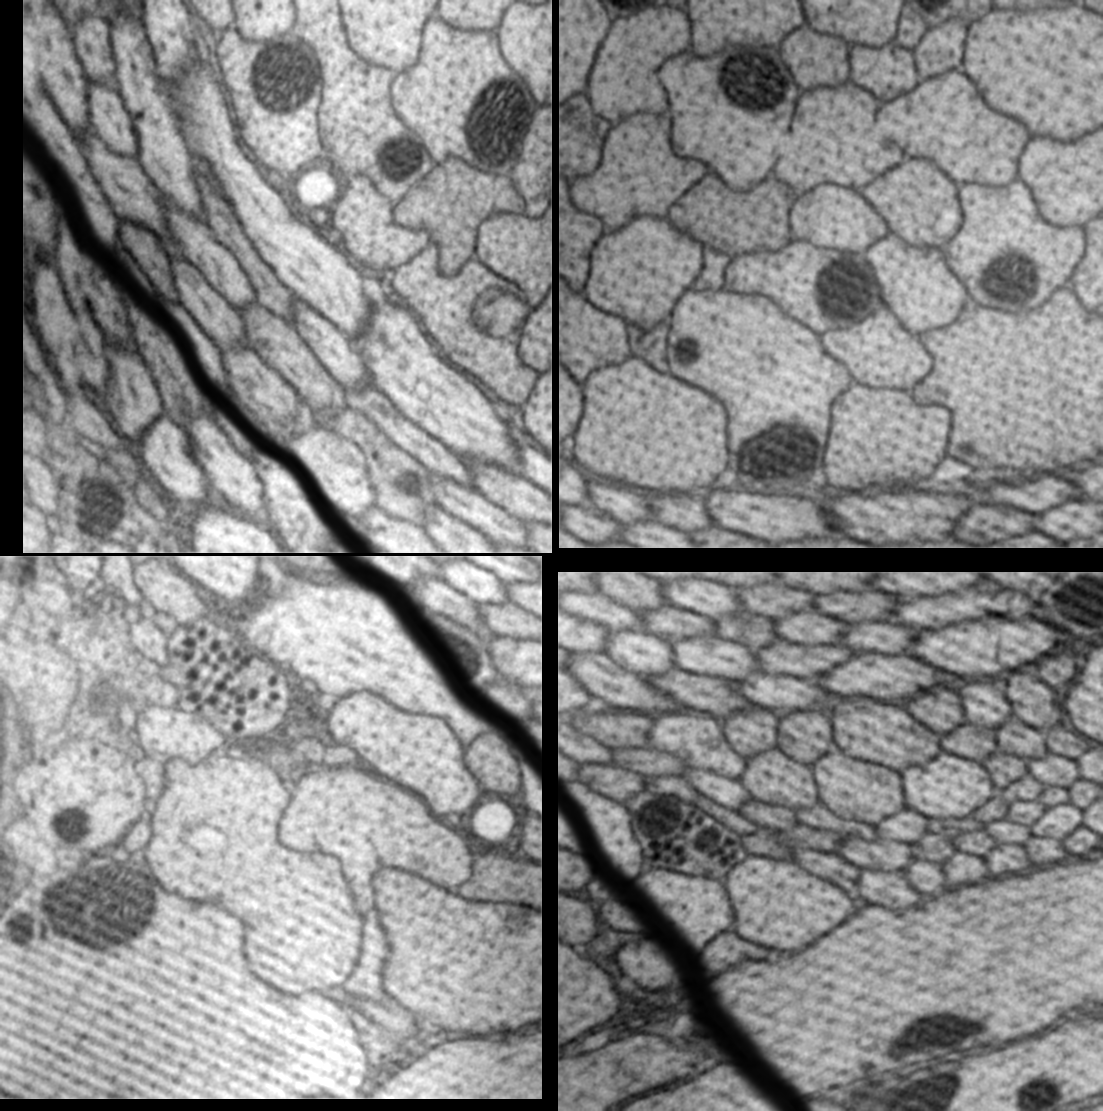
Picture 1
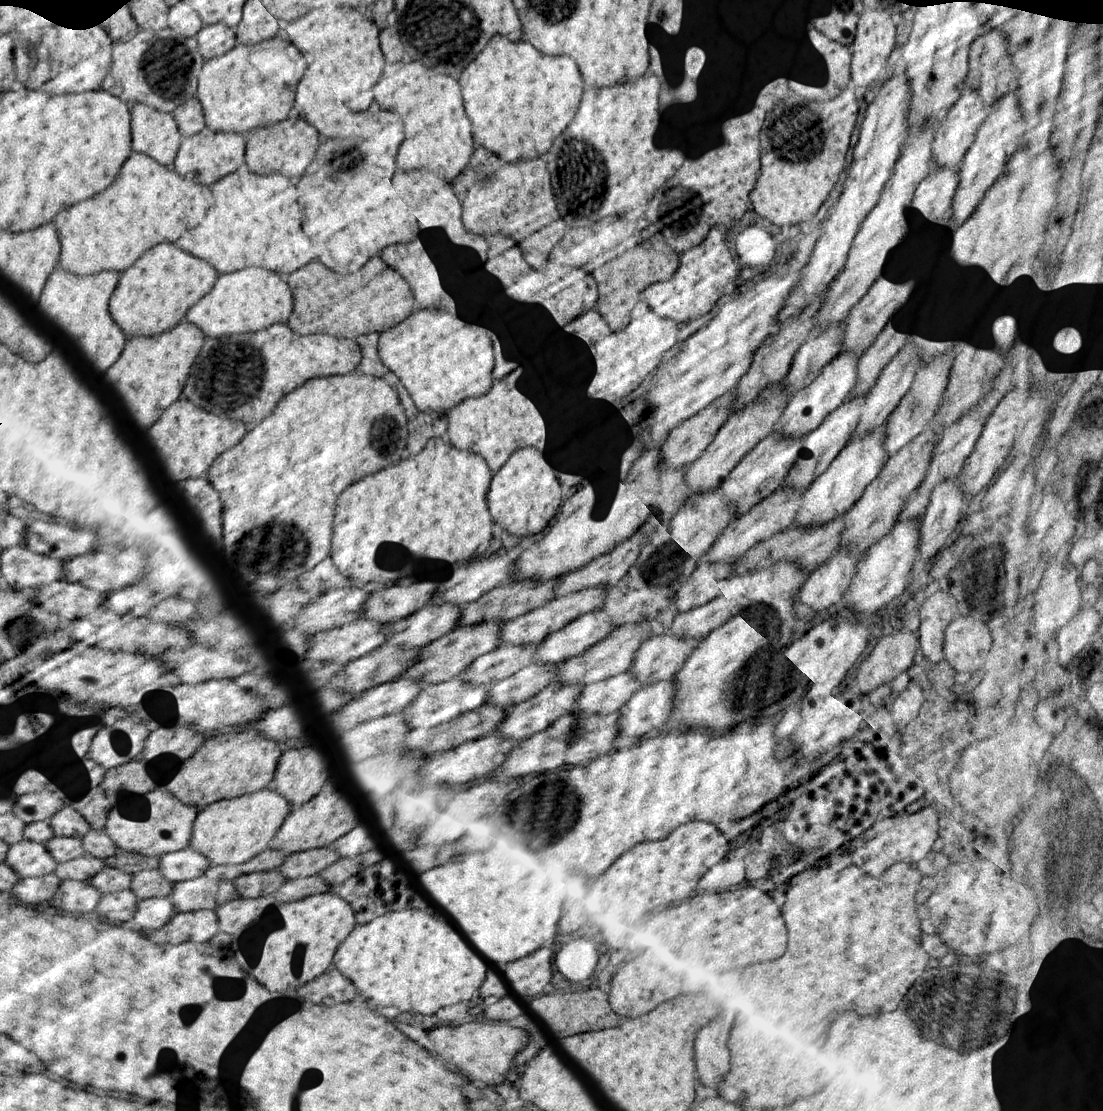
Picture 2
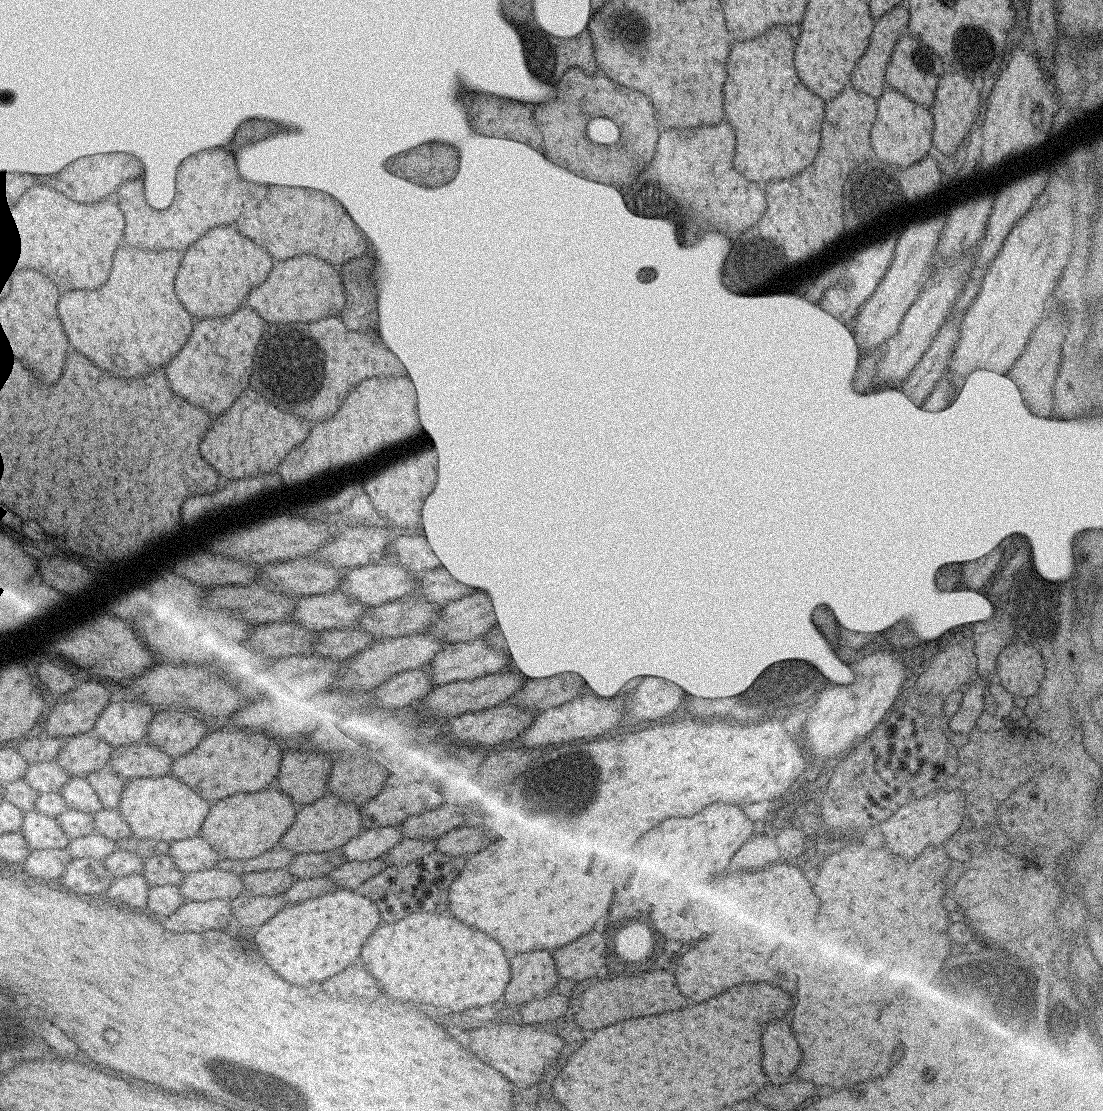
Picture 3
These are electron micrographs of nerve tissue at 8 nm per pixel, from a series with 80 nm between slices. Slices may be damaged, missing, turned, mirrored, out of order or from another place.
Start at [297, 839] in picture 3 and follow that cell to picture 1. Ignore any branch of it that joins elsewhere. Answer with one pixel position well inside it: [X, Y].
[769, 777]

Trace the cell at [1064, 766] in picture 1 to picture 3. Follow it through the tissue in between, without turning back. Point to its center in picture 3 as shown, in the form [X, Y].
[44, 777]

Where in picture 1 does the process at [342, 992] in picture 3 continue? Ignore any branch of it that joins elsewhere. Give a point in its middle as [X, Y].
[722, 953]

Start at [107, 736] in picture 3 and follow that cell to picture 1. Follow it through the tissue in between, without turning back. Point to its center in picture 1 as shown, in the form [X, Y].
[985, 705]

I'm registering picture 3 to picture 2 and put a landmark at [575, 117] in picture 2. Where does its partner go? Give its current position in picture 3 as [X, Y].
[653, 153]

